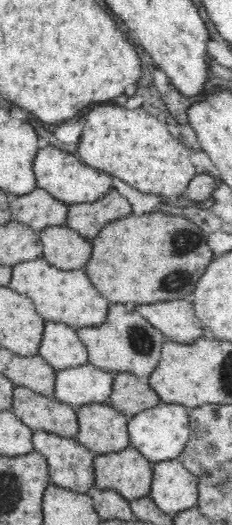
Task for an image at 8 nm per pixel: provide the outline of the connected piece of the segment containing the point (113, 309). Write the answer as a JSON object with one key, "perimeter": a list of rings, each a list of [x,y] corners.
{"perimeter":[[[109,303],[106,322],[100,326],[78,328],[77,336],[88,351],[88,362],[111,374],[130,372],[146,379],[160,362],[165,337],[137,310],[130,312],[120,303]]]}

